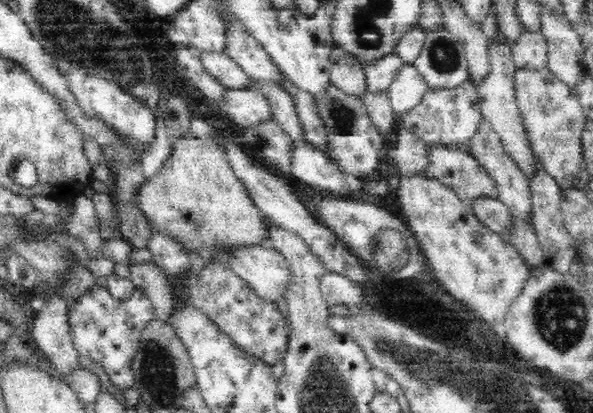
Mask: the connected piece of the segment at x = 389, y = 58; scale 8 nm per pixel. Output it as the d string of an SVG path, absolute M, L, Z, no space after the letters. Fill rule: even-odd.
M393 51L383 54L381 57L370 57L362 59L360 67L364 74L364 94L375 97L382 94L395 78L402 62L400 57Z

